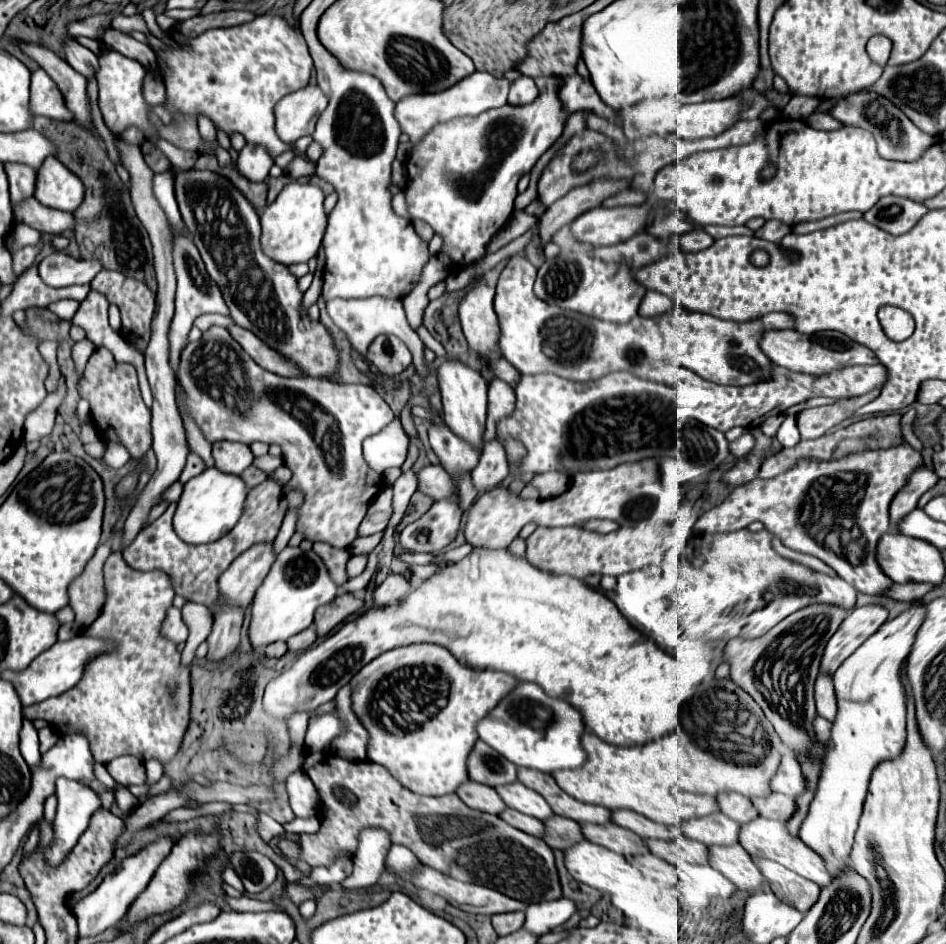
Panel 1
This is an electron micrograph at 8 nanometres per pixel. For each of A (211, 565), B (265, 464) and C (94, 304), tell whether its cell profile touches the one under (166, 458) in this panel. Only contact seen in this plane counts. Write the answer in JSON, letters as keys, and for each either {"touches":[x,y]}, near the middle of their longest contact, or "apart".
{"A":{"touches":[134,538]},"B":"apart","C":{"touches":[153,399]}}

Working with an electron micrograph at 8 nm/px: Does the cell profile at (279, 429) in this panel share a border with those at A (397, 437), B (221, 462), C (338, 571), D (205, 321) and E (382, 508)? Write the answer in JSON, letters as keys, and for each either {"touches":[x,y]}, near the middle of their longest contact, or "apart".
{"A":{"touches":[363,452]},"B":{"touches":[231,440]},"C":{"touches":[330,545]},"D":{"touches":[215,325]},"E":{"touches":[367,510]}}

